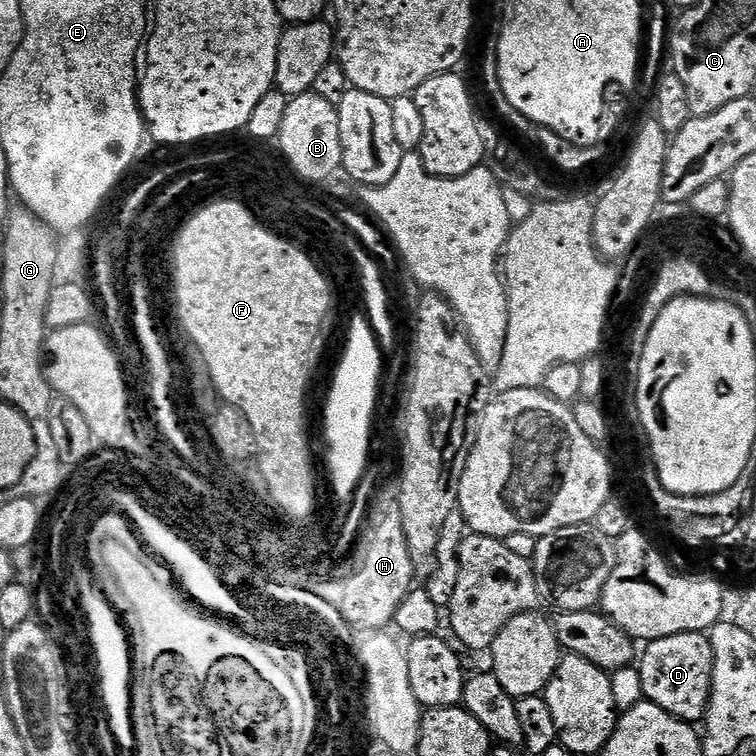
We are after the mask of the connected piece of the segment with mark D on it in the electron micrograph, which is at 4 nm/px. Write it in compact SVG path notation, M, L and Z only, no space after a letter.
M684 631L649 641L645 648L637 665L644 699L680 721L701 723L712 699L714 656L711 637L703 632Z

